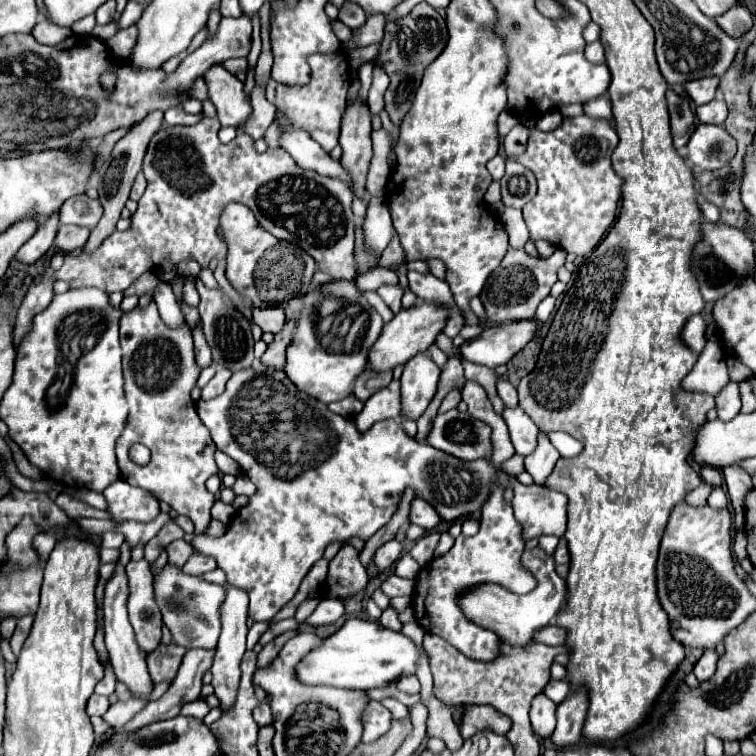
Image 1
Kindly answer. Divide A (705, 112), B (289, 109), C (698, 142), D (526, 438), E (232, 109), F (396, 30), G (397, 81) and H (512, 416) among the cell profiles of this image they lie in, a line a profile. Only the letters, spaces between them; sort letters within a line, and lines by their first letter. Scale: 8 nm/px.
A
B
C
D H
E
F G

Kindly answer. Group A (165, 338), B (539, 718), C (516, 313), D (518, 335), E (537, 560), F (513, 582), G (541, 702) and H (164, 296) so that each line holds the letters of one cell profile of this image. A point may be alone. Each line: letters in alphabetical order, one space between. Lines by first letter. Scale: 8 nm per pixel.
A
B G
C
D
E
F
H

